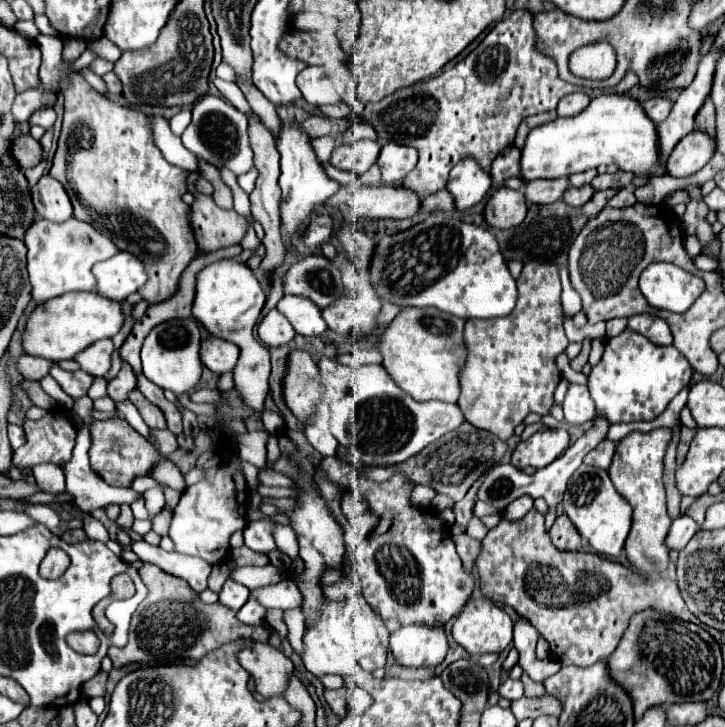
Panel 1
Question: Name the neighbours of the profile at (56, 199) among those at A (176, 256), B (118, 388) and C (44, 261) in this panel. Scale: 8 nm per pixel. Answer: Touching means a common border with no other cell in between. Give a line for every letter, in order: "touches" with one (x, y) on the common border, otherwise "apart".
A: touches (71, 204)
B: apart
C: touches (53, 221)

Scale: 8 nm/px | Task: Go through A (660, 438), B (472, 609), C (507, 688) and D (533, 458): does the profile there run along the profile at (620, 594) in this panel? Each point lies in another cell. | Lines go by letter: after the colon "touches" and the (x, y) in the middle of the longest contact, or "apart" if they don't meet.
A: touches (641, 572)
B: touches (489, 598)
C: apart
D: apart

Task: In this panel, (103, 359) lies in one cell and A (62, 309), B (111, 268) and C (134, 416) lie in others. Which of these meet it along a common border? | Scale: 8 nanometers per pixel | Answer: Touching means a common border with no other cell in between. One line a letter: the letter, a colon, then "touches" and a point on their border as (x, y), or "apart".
A: touches (91, 344)
B: apart
C: apart

